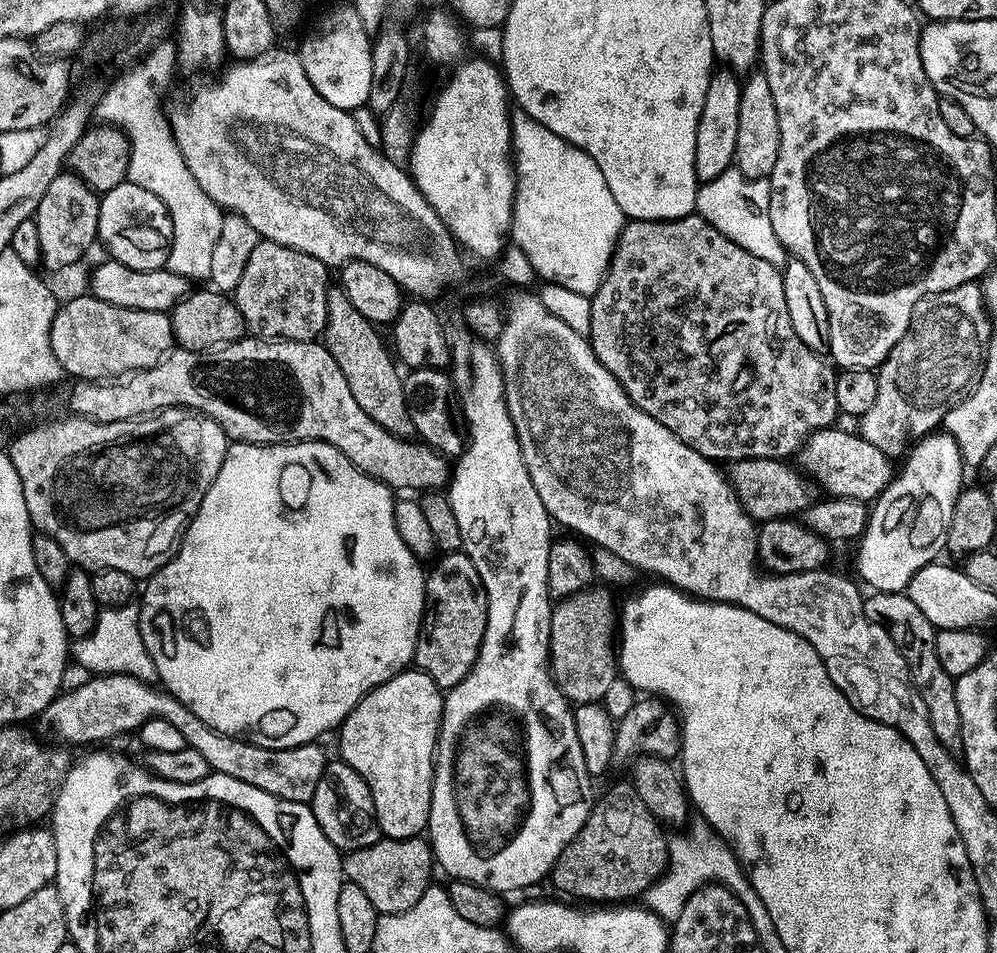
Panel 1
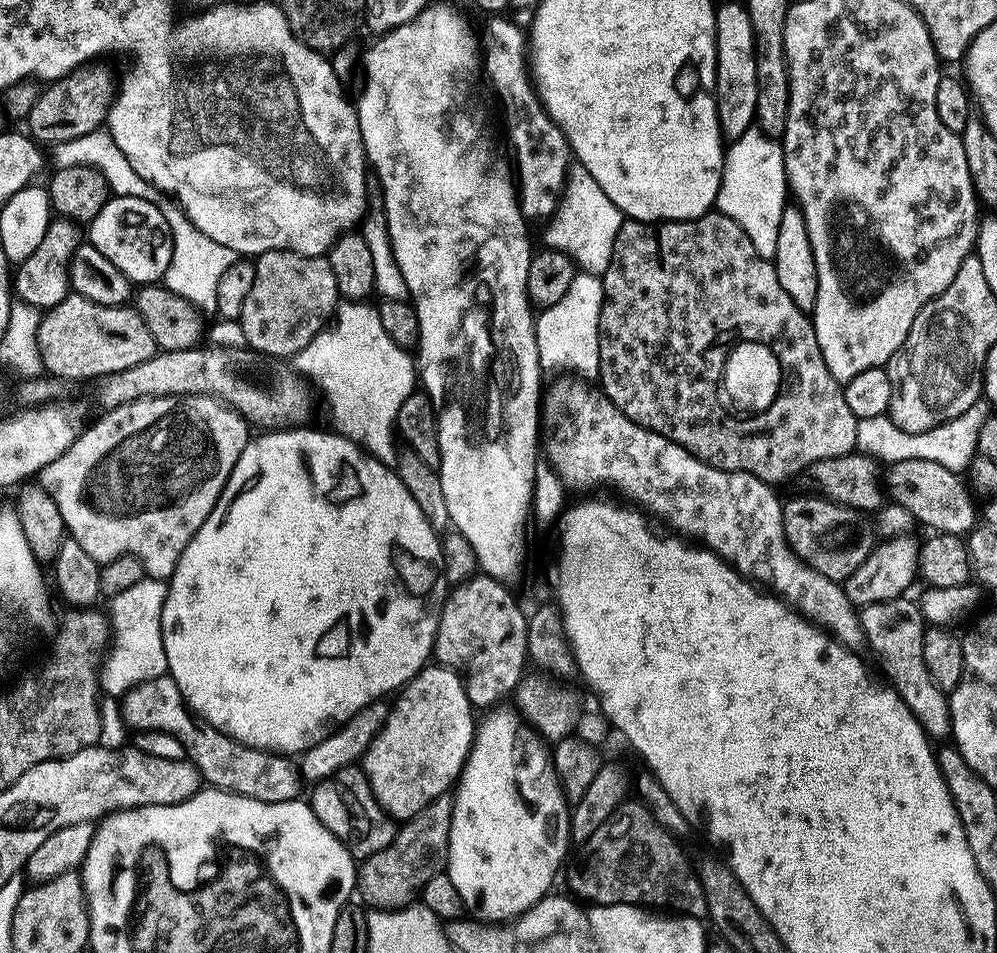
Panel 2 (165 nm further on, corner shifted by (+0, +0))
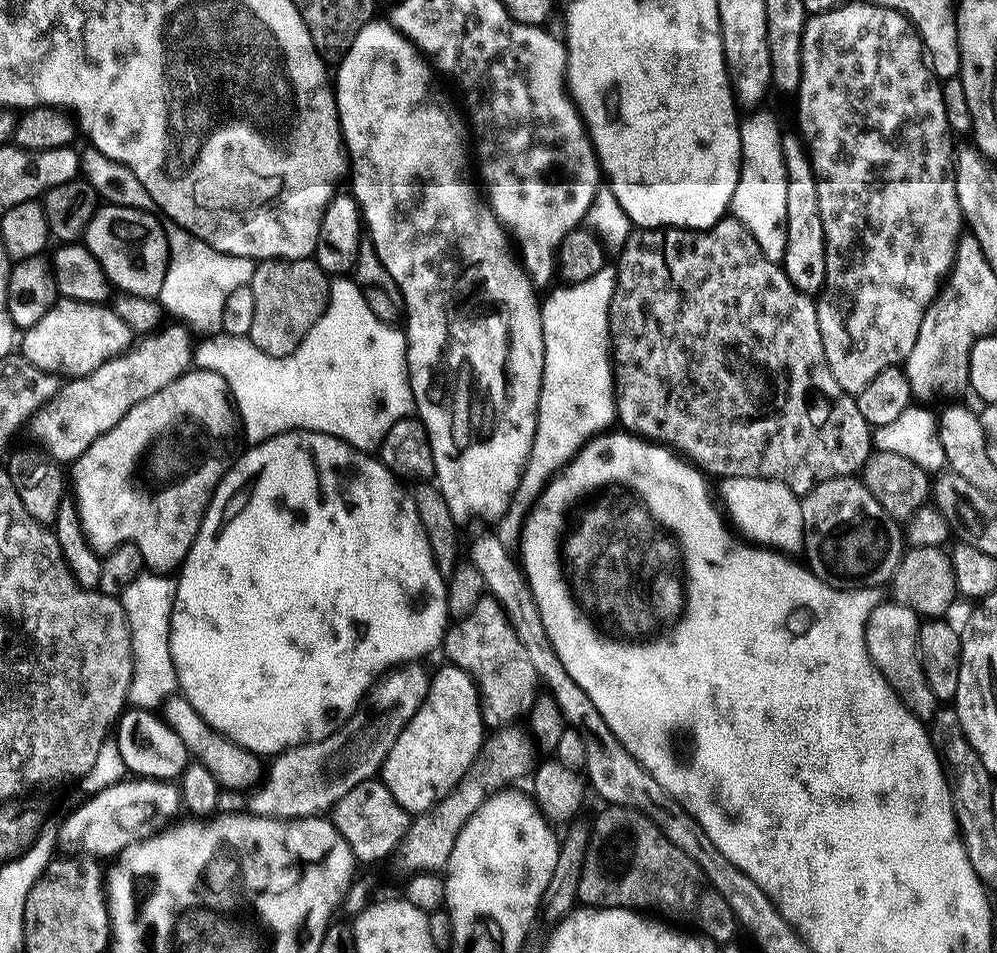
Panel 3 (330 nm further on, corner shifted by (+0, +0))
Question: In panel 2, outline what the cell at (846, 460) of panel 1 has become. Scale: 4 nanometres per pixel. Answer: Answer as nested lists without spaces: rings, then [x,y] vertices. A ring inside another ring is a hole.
[[[910,458],[908,461],[893,463],[887,470],[889,472],[886,492],[887,495],[888,492],[892,495],[889,496],[891,503],[902,505],[911,514],[913,521],[920,523],[921,520],[926,527],[932,528],[928,530],[933,533],[945,532],[959,537],[963,537],[977,527],[978,518],[977,515],[976,518],[974,516],[973,497],[966,489],[965,481],[946,466],[940,466],[937,462]]]

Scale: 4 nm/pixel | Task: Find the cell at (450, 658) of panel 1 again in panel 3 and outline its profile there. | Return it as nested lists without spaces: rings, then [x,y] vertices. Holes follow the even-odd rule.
[[[484,595],[466,618],[455,621],[445,631],[442,652],[456,667],[466,670],[468,677],[476,683],[485,729],[499,730],[515,725],[535,706],[542,688],[541,678],[530,663],[526,646],[522,646],[504,607],[492,595]]]

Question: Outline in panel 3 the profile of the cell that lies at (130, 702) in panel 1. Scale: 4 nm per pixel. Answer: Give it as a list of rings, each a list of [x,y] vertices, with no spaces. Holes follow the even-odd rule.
[[[183,694],[172,696],[162,706],[162,715],[164,721],[174,730],[174,734],[178,734],[178,738],[182,738],[188,753],[202,761],[212,771],[216,781],[220,783],[221,789],[244,787],[247,789],[257,783],[262,774],[261,757],[242,746],[238,746],[230,738],[226,738],[211,728],[202,718],[202,714],[198,714],[198,710],[194,710],[194,706],[190,706],[190,702]]]

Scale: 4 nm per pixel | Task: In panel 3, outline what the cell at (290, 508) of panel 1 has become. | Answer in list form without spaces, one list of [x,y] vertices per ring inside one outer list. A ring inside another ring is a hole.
[[[299,430],[283,432],[245,449],[231,461],[228,473],[220,480],[202,518],[202,526],[178,569],[170,622],[170,654],[174,658],[179,691],[202,714],[204,721],[238,746],[261,758],[271,758],[299,744],[334,734],[361,707],[368,689],[385,672],[405,662],[419,661],[424,658],[420,656],[435,648],[437,651],[450,624],[448,586],[432,557],[413,493],[407,492],[405,485],[375,455],[361,452],[330,434]]]

